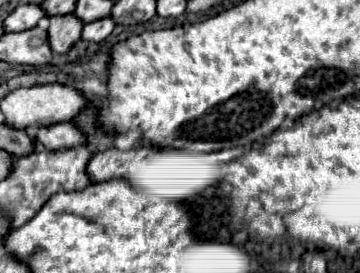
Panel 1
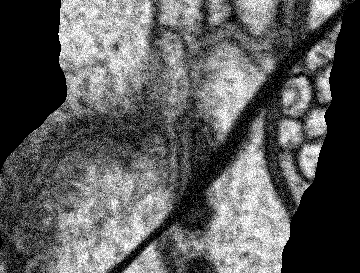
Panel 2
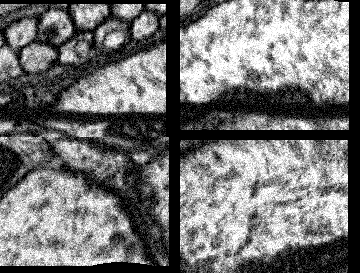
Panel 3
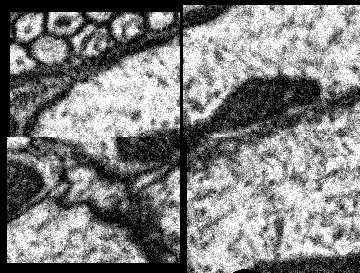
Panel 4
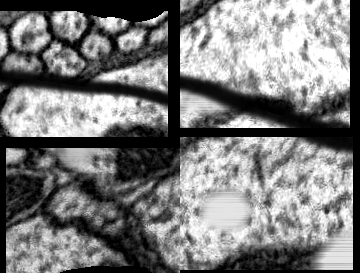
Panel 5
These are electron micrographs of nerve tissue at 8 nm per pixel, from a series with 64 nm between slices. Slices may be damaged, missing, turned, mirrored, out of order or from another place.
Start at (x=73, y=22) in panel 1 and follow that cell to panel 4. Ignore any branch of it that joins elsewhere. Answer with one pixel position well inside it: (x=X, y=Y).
(x=48, y=50)

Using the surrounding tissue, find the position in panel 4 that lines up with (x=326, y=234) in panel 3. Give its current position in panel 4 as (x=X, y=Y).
(x=350, y=249)

